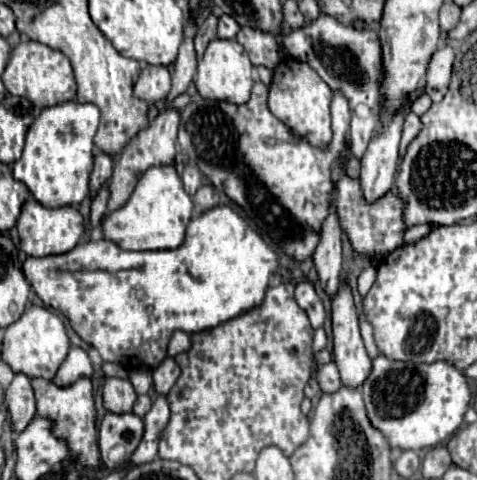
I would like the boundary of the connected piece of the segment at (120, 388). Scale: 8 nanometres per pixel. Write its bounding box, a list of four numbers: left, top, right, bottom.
[104,378,138,414]

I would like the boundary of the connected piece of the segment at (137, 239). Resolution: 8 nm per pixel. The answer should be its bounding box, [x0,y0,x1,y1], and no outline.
[102,164,192,250]

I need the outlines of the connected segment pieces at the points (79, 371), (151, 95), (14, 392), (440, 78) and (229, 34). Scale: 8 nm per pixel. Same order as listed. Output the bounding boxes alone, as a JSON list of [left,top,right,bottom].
[[52,346,92,386],[134,66,170,104],[6,374,36,432],[424,44,454,102],[217,14,240,39]]

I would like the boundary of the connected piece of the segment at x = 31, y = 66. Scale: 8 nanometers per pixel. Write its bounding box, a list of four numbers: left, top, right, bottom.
[2,40,76,108]

